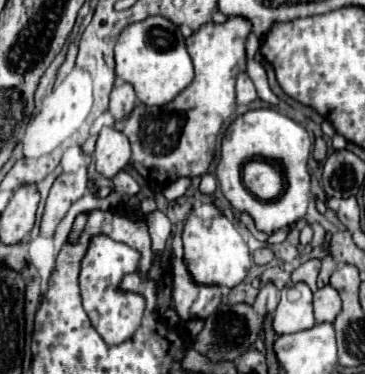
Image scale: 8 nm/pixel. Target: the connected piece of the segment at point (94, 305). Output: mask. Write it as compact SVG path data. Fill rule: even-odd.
M97 234L97 238L89 242L89 250L85 252L85 258L81 260L79 288L81 288L83 308L89 314L95 328L115 324L115 296L123 296L117 292L117 286L125 274L137 272L139 260L141 260L141 254L135 248L115 242L111 238L105 238L105 234Z

